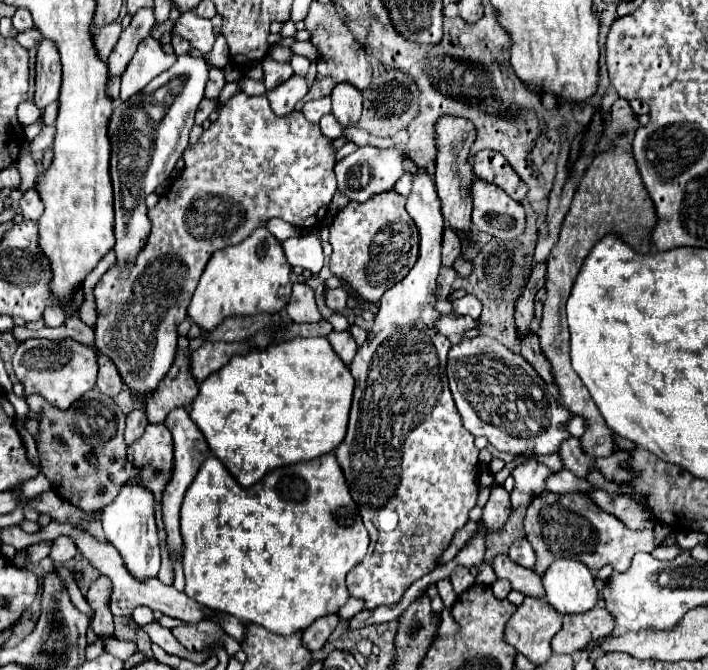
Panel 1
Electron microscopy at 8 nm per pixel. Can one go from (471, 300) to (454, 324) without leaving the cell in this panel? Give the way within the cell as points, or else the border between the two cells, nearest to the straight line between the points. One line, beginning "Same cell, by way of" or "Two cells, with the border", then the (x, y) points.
Two cells, with the border (453, 313), (456, 313), (457, 315), (469, 316), (470, 318), (475, 319), (475, 321), (480, 320)

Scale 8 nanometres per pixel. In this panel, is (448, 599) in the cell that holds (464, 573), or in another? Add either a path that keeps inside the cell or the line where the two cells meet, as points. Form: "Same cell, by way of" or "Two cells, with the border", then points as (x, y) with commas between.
Two cells, with the border (449, 578), (457, 597)

